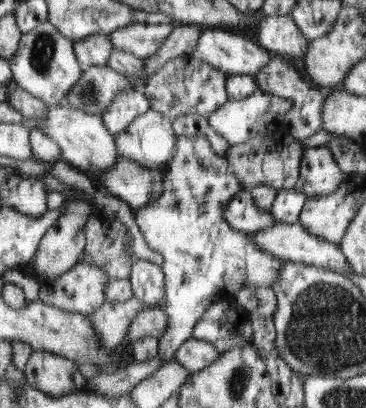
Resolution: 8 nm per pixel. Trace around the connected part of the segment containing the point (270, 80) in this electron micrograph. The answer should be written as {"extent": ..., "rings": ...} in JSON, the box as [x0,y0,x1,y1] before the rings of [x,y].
{"extent":[254,56,329,141],"rings":[[[272,56],[270,62],[262,66],[254,78],[258,83],[257,87],[262,91],[282,97],[282,99],[288,99],[292,103],[293,108],[286,114],[285,121],[290,126],[291,134],[301,141],[314,136],[322,129],[324,121],[322,121],[321,112],[329,92],[327,90],[320,91],[320,89],[314,88],[314,85],[310,86],[309,83],[306,83],[300,71],[294,66],[292,59],[289,60],[290,63],[283,56]]]}

